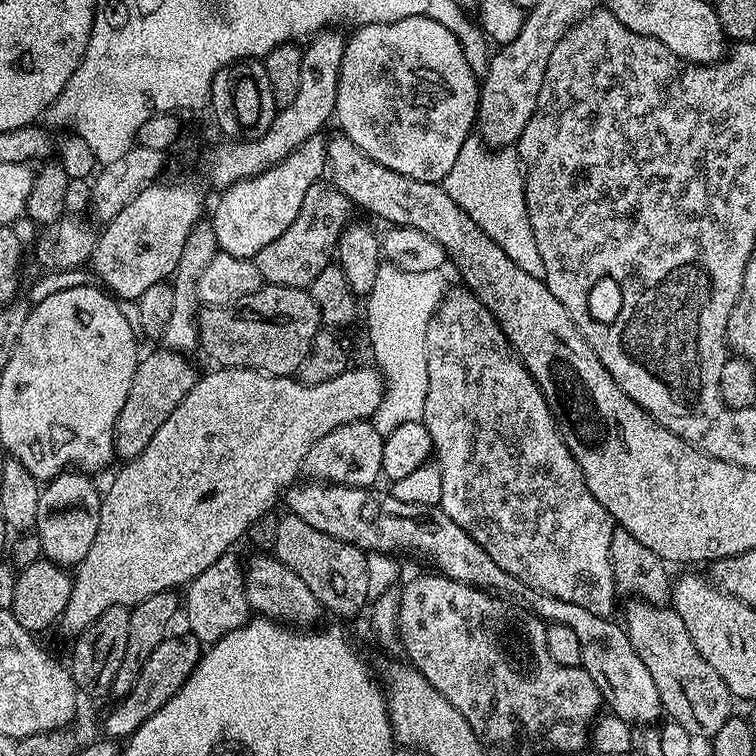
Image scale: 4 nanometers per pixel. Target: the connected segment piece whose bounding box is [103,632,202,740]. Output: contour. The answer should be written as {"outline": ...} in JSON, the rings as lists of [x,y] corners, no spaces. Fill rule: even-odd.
{"outline":[[[182,632],[178,636],[175,634],[166,636],[147,658],[130,694],[121,697],[105,716],[103,733],[109,739],[115,740],[126,740],[132,736],[146,718],[156,714],[185,684],[186,678],[196,668],[201,655],[200,640],[192,633]]]}

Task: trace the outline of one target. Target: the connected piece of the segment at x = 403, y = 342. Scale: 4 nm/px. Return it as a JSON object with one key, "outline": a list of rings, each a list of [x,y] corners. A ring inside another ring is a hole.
{"outline":[[[382,266],[374,278],[374,290],[366,298],[368,304],[368,344],[372,347],[375,367],[384,378],[384,397],[370,423],[380,436],[386,437],[406,422],[421,422],[428,389],[426,370],[426,330],[436,307],[446,295],[443,275],[398,274],[391,266]]]}

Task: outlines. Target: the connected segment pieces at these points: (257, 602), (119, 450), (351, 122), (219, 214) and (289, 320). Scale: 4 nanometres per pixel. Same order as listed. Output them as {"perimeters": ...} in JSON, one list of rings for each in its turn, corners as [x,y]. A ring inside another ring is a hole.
{"perimeters":[[[[256,554],[252,561],[247,561],[244,568],[244,593],[248,607],[257,617],[275,620],[277,624],[291,626],[296,630],[308,630],[320,620],[322,609],[318,598],[310,591],[310,586],[290,570],[281,560],[272,554]]],[[[159,350],[141,359],[134,370],[134,382],[130,382],[130,390],[126,394],[126,402],[118,413],[118,422],[114,422],[114,453],[121,456],[121,461],[127,462],[138,458],[142,450],[150,443],[150,438],[158,434],[162,422],[174,414],[178,402],[190,394],[196,385],[198,371],[188,361],[189,357],[183,352]]],[[[402,18],[398,22],[386,22],[385,24],[362,24],[355,29],[353,36],[347,37],[342,56],[342,70],[338,82],[338,98],[336,99],[335,119],[340,120],[339,131],[358,146],[374,162],[378,162],[398,174],[406,174],[406,178],[414,178],[418,182],[430,182],[440,184],[446,174],[450,174],[450,166],[458,158],[458,150],[462,150],[462,142],[466,142],[468,136],[473,135],[474,125],[477,123],[476,108],[480,104],[480,86],[478,77],[470,70],[466,62],[466,54],[462,54],[462,48],[458,38],[446,30],[446,26],[434,22],[434,18]]],[[[317,134],[306,138],[306,142],[302,142],[302,146],[298,146],[298,150],[294,150],[294,154],[290,154],[270,170],[245,180],[239,180],[236,184],[223,189],[219,193],[220,201],[217,202],[212,216],[210,212],[210,223],[214,226],[217,249],[238,258],[247,260],[255,258],[263,248],[270,246],[270,242],[274,242],[283,234],[286,226],[290,226],[290,222],[294,222],[294,218],[298,218],[298,210],[302,210],[302,202],[306,199],[306,190],[310,190],[310,186],[317,184],[325,175],[327,167],[328,141],[323,135]]],[[[265,283],[254,294],[244,296],[237,304],[217,308],[201,307],[196,325],[200,331],[199,351],[204,351],[213,360],[213,365],[221,368],[249,368],[263,372],[266,376],[292,376],[299,373],[310,354],[314,338],[322,331],[320,311],[311,291],[269,283]]]]}

